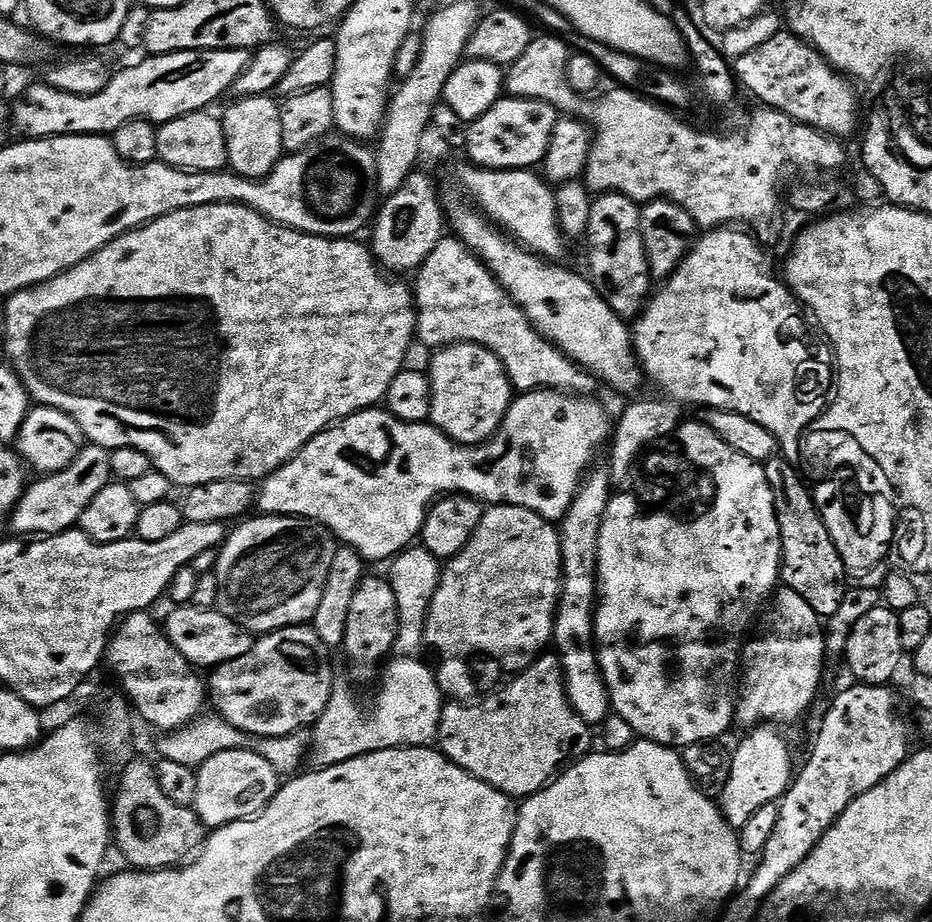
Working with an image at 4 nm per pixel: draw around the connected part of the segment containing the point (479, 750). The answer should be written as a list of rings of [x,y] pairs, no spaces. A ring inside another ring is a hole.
[[[548,650],[536,657],[531,664],[522,672],[515,673],[511,677],[513,680],[509,682],[505,688],[497,690],[493,696],[488,696],[484,700],[484,704],[476,704],[477,702],[448,702],[445,703],[442,710],[440,721],[438,722],[438,730],[435,738],[435,743],[438,745],[438,750],[447,760],[452,760],[462,770],[466,770],[466,774],[474,774],[474,778],[478,778],[482,782],[486,782],[490,786],[494,786],[494,790],[498,790],[502,794],[513,798],[527,798],[539,792],[546,784],[552,783],[564,769],[576,763],[577,760],[589,755],[592,744],[593,729],[586,722],[582,722],[582,718],[578,718],[578,714],[570,706],[568,695],[564,689],[564,671],[560,669],[560,658],[555,651]]]

